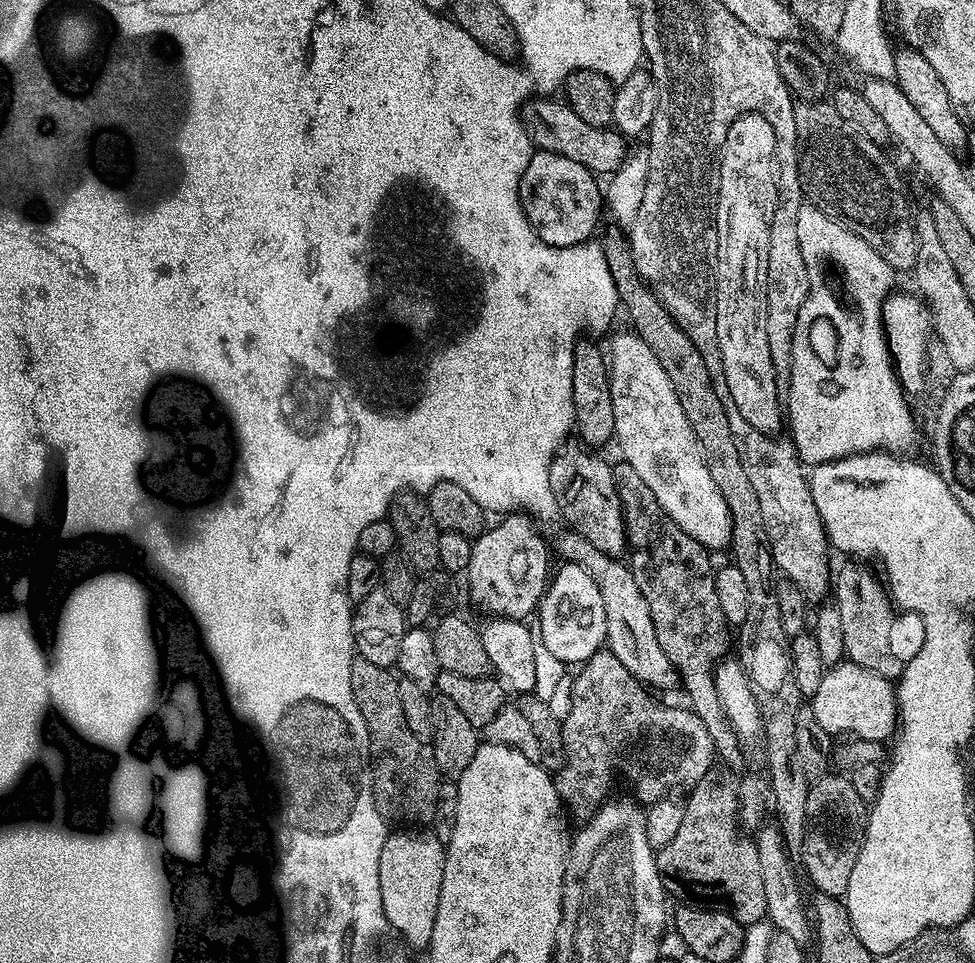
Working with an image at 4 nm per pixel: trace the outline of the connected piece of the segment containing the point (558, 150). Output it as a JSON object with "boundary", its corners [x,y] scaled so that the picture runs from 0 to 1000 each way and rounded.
{"boundary":[[[546,102],[535,113],[537,132],[551,155],[568,160],[576,160],[581,164],[589,164],[589,168],[597,168],[609,180],[631,181],[642,165],[640,158],[641,142],[627,132],[614,133],[605,131],[605,127],[597,127],[593,118],[584,112],[582,107],[569,108],[566,102]]]}

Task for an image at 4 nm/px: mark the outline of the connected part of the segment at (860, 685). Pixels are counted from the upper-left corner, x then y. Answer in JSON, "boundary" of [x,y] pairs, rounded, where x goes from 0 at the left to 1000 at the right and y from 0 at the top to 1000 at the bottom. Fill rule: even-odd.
{"boundary":[[[873,687],[852,691],[839,717],[831,724],[831,734],[839,754],[851,762],[871,760],[871,765],[880,768],[910,769],[920,755],[921,736],[916,707],[914,710],[903,701],[907,700]]]}

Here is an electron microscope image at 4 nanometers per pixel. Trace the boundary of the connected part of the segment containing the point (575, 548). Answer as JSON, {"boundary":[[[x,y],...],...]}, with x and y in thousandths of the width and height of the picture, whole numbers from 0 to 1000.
{"boundary":[[[578,550],[578,553],[571,559],[570,565],[568,561],[568,573],[569,576],[571,573],[575,577],[575,583],[592,586],[596,592],[604,594],[611,607],[615,610],[617,625],[622,629],[623,676],[628,677],[630,683],[634,683],[634,687],[638,687],[638,692],[642,692],[642,696],[646,696],[646,700],[659,711],[670,710],[673,714],[689,714],[692,711],[694,713],[693,695],[689,693],[687,683],[683,683],[683,675],[679,675],[679,671],[675,669],[675,658],[671,656],[671,642],[667,642],[667,629],[663,629],[663,621],[658,621],[658,613],[654,613],[654,604],[650,604],[647,589],[639,580],[617,575],[612,569],[605,567],[605,563],[597,559],[597,555],[586,550]]]}

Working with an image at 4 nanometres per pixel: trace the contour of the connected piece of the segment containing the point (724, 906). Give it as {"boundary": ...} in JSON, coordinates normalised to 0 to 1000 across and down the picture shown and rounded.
{"boundary":[[[732,795],[705,823],[699,858],[695,866],[681,881],[673,885],[673,898],[682,927],[702,941],[721,941],[747,947],[761,961],[777,960],[787,952],[786,924],[782,921],[782,899],[777,895],[777,883],[770,871],[759,868],[757,859],[757,810],[738,795]]]}

